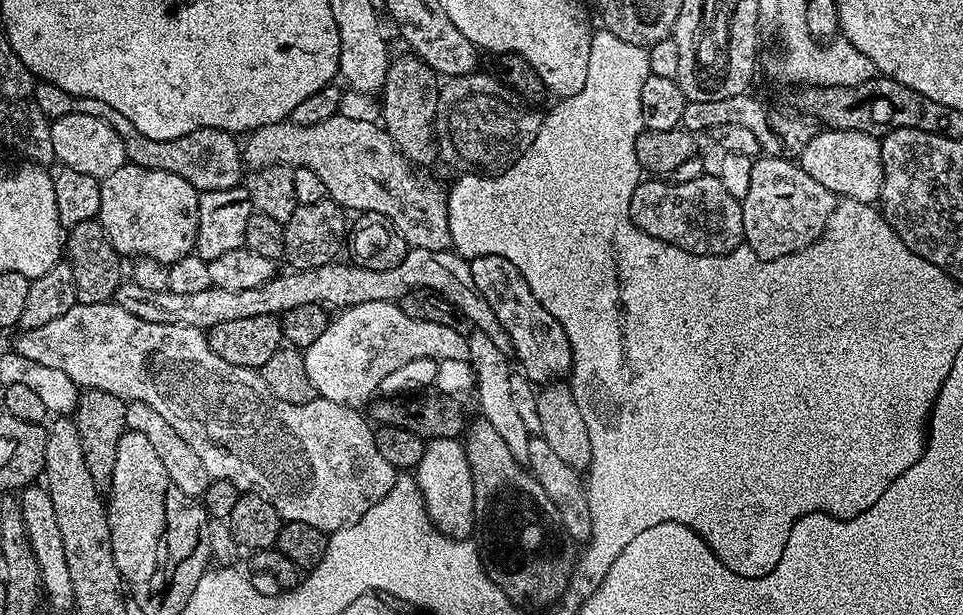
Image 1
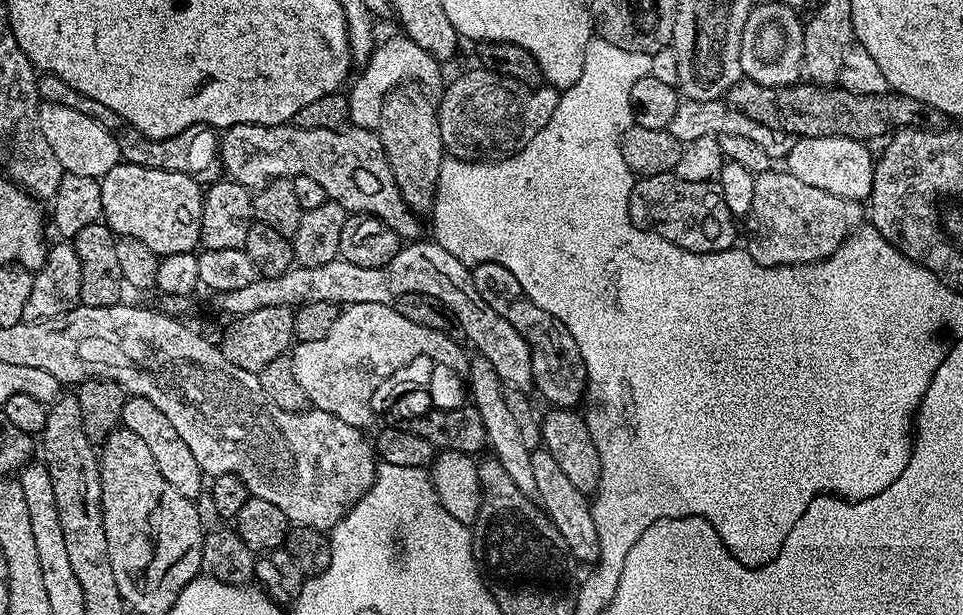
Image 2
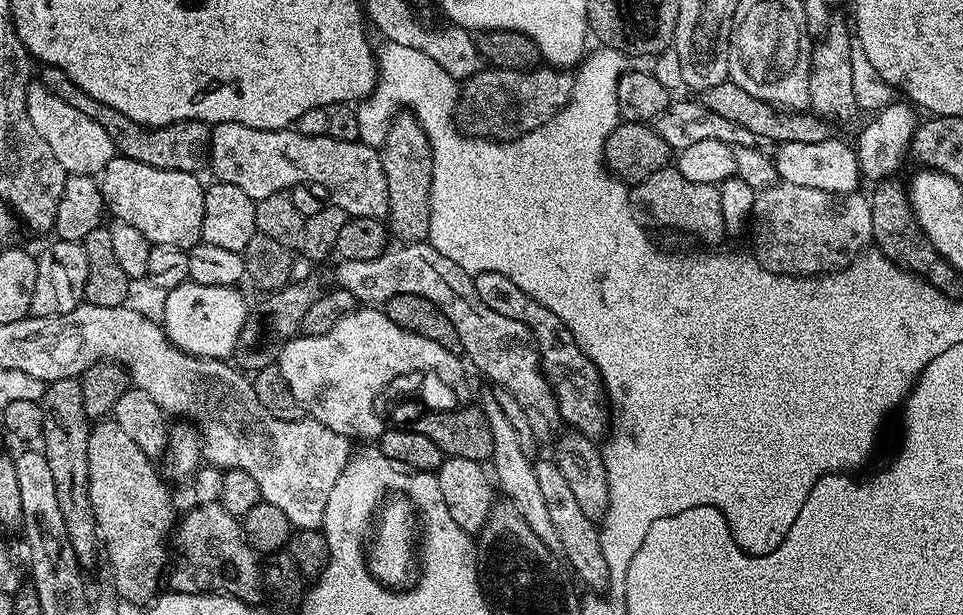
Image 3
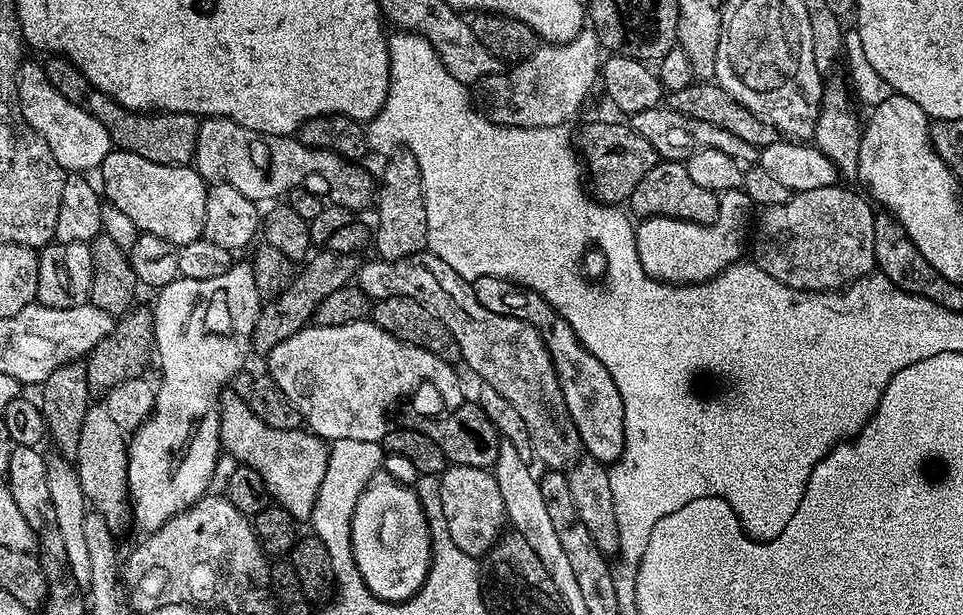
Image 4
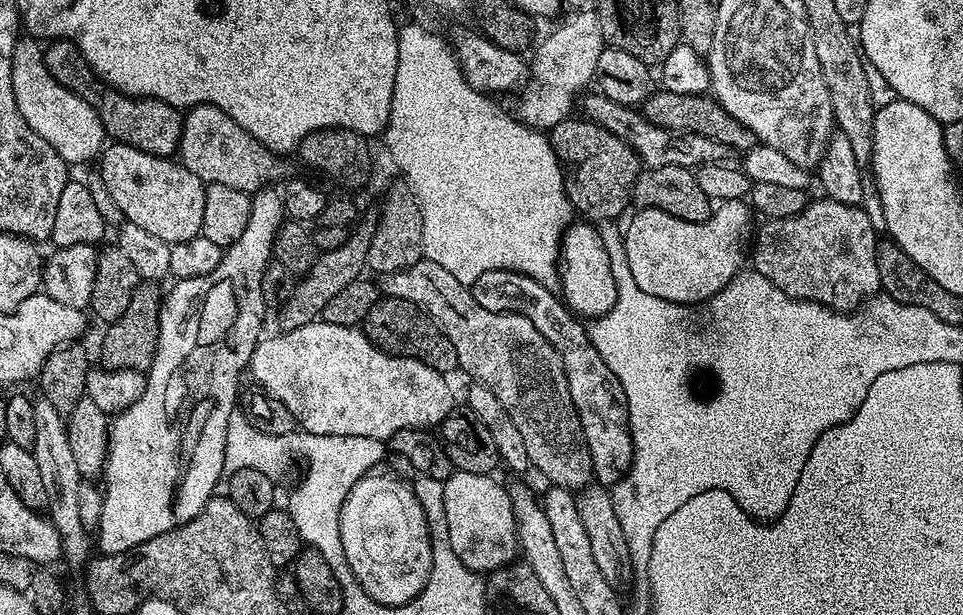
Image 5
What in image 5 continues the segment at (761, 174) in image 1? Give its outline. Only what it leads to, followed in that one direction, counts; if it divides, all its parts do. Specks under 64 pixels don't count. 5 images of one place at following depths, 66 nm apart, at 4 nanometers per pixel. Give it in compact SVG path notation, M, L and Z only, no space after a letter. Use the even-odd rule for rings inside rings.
M829 198L821 199L813 199L790 218L768 220L761 228L759 225L750 248L750 264L758 274L770 278L770 282L788 296L821 304L836 312L855 312L865 300L881 291L876 261L878 229L872 225L863 207Z

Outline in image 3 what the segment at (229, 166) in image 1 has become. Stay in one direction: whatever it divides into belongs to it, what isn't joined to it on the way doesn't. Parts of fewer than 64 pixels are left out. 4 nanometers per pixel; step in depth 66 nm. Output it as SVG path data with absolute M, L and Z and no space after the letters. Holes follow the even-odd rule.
M41 67L38 80L46 86L46 90L50 90L50 94L62 98L62 102L68 103L69 106L74 106L74 110L82 110L86 118L94 118L94 122L98 122L98 126L102 126L102 130L110 134L110 142L121 156L134 158L134 162L146 162L146 166L158 166L162 170L190 173L195 173L200 159L202 161L205 159L210 143L210 128L201 120L183 120L161 128L143 128L138 122L130 122L126 114L118 114L118 110L106 106L106 102L98 102L98 98L90 98L86 90L70 82L70 78L61 68Z

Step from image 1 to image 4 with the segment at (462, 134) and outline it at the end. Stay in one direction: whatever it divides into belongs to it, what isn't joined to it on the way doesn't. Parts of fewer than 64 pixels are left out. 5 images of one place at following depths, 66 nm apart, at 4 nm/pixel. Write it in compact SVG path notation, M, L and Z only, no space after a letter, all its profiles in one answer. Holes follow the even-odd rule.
M591 30L581 31L573 40L566 41L564 44L557 43L541 43L540 47L534 50L534 54L530 54L519 62L513 63L512 68L507 72L507 70L501 70L494 76L487 76L485 80L480 81L478 85L478 91L480 91L480 96L478 92L478 100L480 100L484 105L482 105L483 111L486 113L488 119L494 121L496 124L501 124L507 128L559 128L561 126L567 125L568 119L579 110L584 104L584 99L587 98L588 94L592 90L592 86L597 85L598 77L602 72L602 49L600 47L600 40L596 37L596 33Z

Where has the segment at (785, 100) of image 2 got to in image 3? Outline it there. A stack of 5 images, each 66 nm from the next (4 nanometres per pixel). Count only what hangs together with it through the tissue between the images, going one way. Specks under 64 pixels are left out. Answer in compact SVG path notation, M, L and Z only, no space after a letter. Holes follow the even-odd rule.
M723 80L718 86L702 93L702 102L714 114L722 114L722 118L730 118L736 127L750 130L752 134L758 134L765 142L779 142L789 144L790 142L822 142L829 139L829 121L816 114L801 114L787 110L777 110L764 100L754 98L742 90L742 86L732 83L731 80Z

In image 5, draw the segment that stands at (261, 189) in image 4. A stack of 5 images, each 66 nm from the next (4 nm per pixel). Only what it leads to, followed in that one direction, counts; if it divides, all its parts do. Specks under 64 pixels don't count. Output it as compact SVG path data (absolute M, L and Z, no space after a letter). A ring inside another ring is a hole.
M195 104L183 113L183 117L178 160L205 186L221 184L255 194L260 189L269 187L273 183L271 180L276 180L283 174L281 157L271 152L262 142L258 142L246 130L242 130L242 126L238 126L238 122L230 118L230 114L218 110L218 106Z

